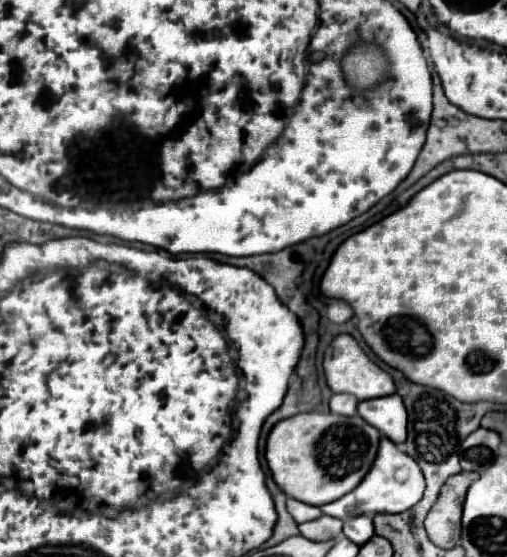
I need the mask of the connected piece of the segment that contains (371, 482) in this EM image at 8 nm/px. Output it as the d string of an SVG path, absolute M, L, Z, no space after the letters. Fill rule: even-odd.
M383 436L375 462L371 470L365 474L359 488L351 490L349 494L341 496L335 502L321 506L321 512L333 518L339 518L339 520L347 520L347 518L361 516L361 514L379 514L379 512L399 514L415 506L421 500L423 492L425 492L425 480L423 480L423 472L417 466L417 462L411 460L411 456L407 456L405 452L399 452L397 446Z

